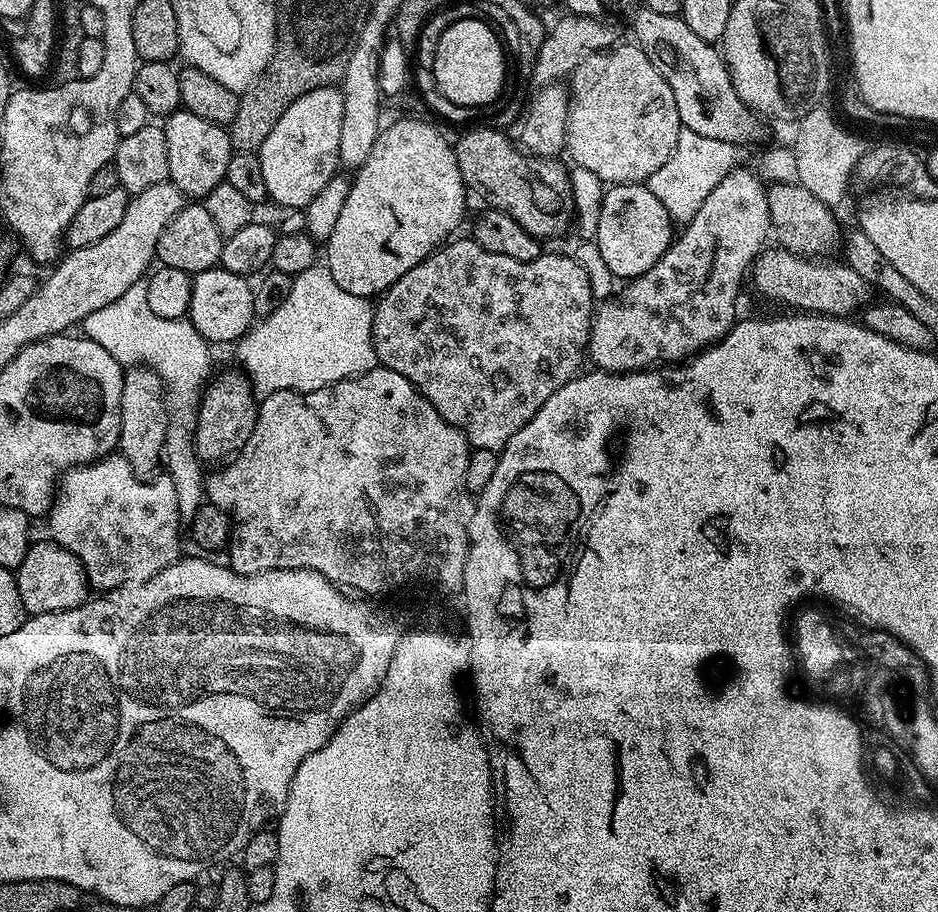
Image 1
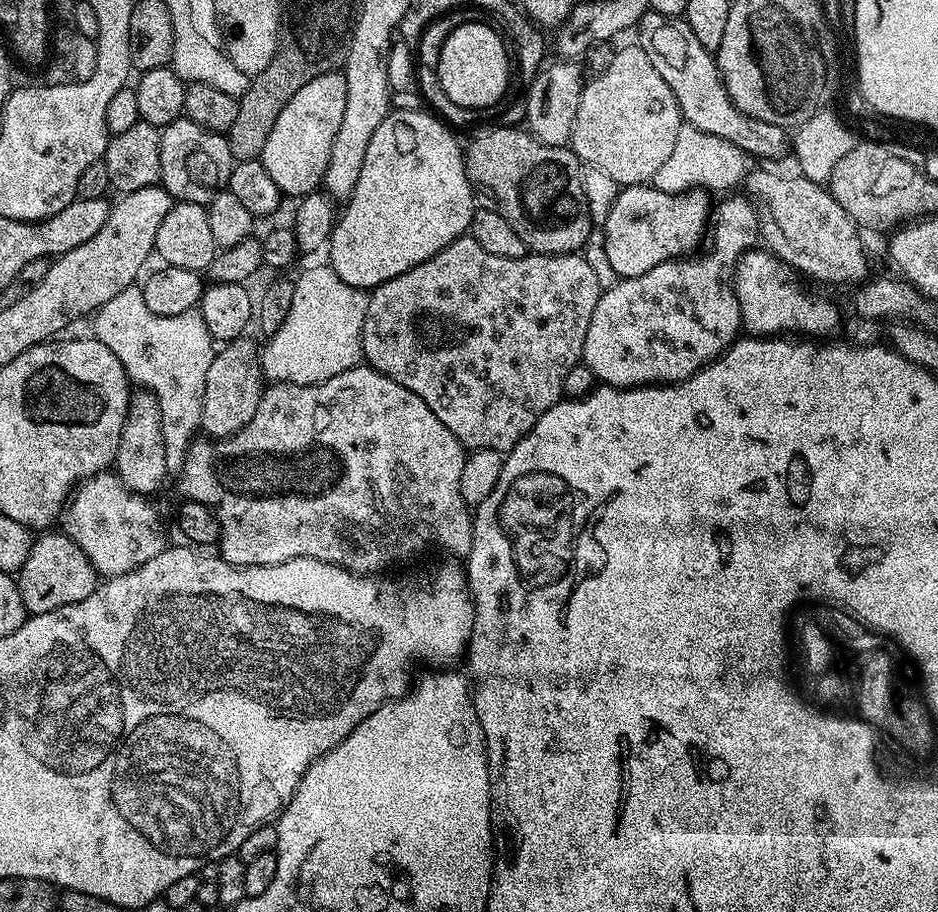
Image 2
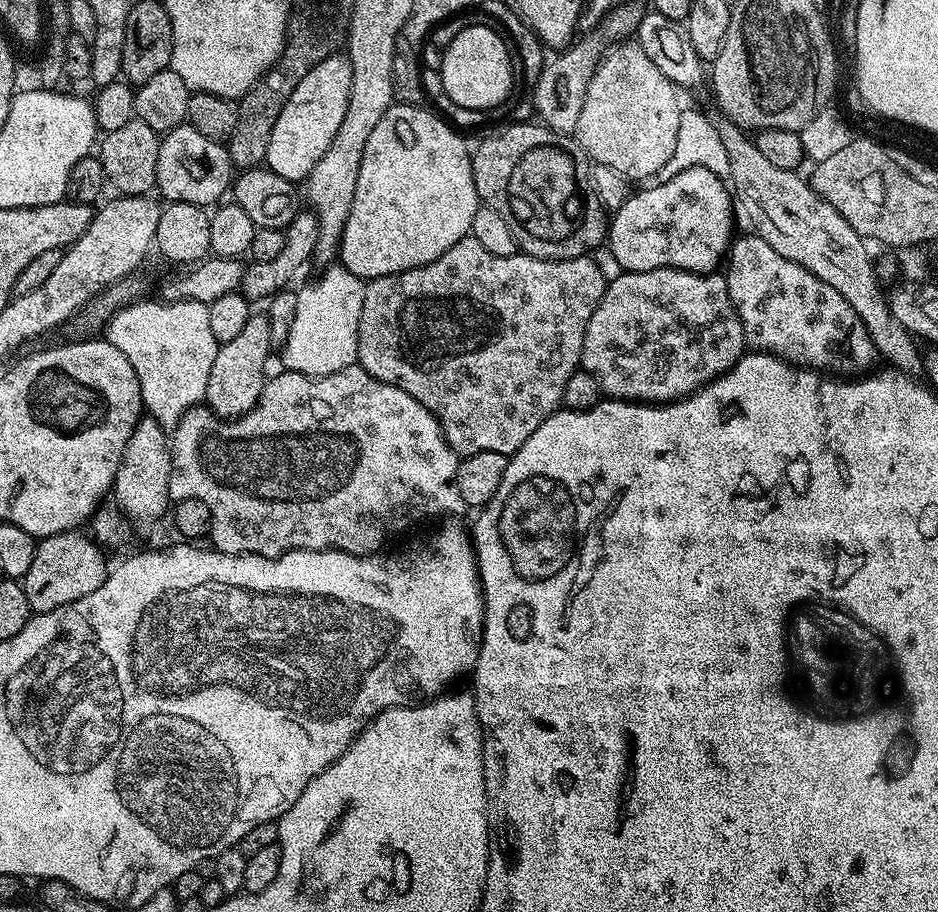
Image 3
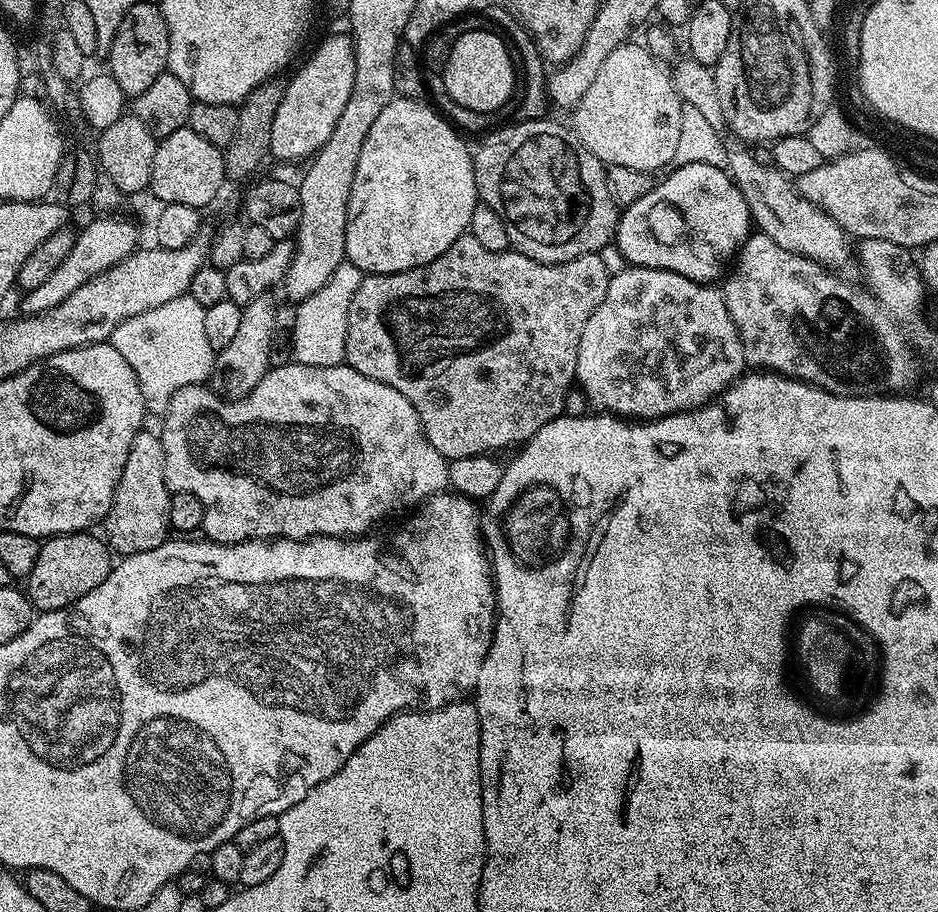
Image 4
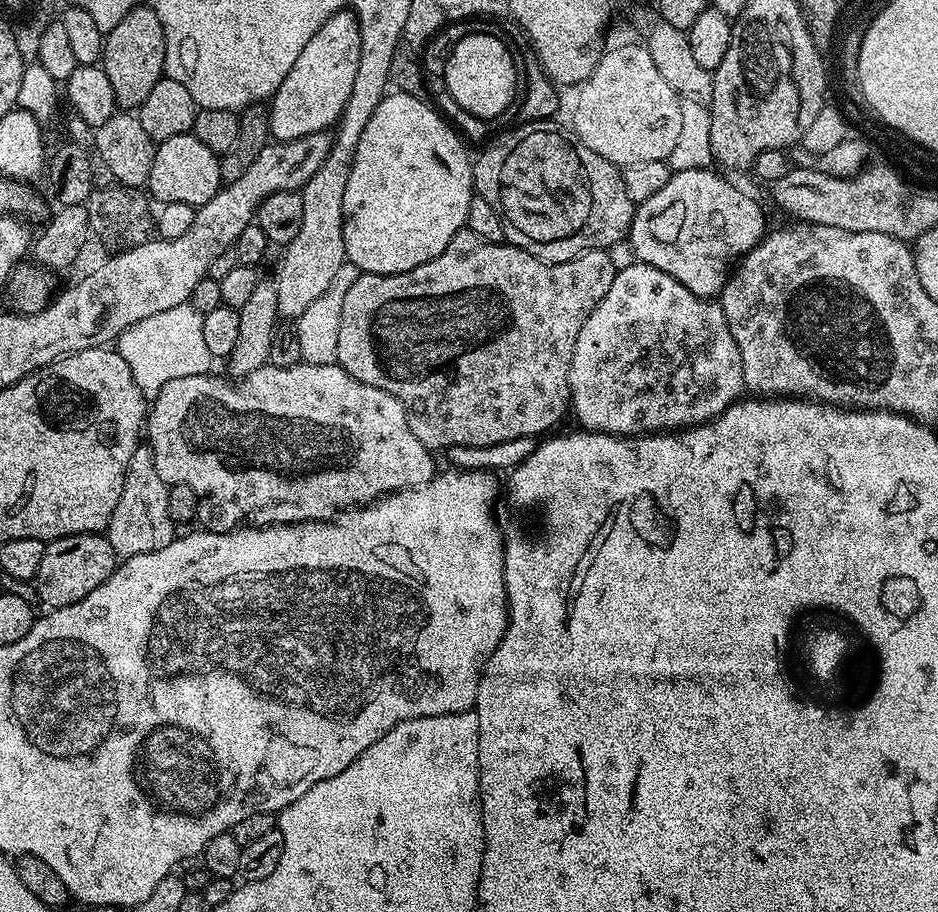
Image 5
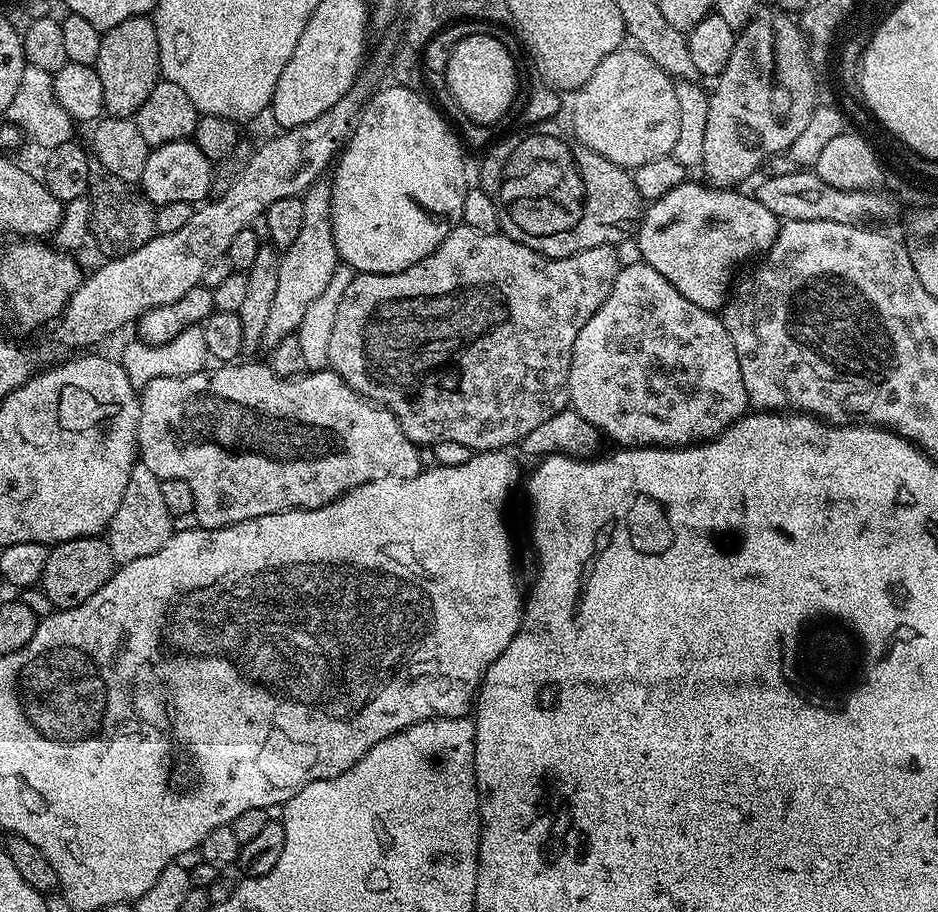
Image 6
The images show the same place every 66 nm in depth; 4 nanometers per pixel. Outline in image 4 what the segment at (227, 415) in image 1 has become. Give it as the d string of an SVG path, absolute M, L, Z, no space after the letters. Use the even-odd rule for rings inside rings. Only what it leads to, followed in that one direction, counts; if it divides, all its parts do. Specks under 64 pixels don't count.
M271 295L259 296L254 298L254 302L243 305L242 322L234 339L215 353L210 387L225 400L241 400L243 396L250 394L250 390L254 390L254 386L262 382L272 364L270 350L274 338L274 314L278 307L277 301L272 299Z

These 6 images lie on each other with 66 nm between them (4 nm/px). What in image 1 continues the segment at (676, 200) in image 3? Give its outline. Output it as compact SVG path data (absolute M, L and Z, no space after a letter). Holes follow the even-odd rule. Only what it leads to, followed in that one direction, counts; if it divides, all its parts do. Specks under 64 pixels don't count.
M643 183L614 184L604 193L594 245L600 251L601 262L614 275L621 276L621 281L627 282L646 274L646 270L666 254L674 239L672 227L672 215Z

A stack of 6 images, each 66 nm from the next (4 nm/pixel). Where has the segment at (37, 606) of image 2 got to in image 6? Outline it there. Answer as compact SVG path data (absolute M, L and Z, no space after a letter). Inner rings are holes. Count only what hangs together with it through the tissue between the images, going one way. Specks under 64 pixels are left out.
M87 536L77 540L67 540L49 547L46 570L42 570L39 587L44 589L46 598L50 598L53 609L73 608L86 602L90 594L98 594L98 590L106 586L106 582L117 567L114 554L110 554L107 539Z

